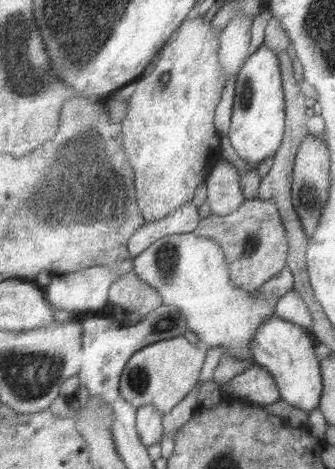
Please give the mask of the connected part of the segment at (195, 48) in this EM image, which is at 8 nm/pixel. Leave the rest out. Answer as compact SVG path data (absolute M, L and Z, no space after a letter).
M196 17L194 19L188 18L184 21L184 24L180 27L177 37L173 42L170 42L161 55L161 59L156 65L156 69L152 74L149 74L147 79L143 81L137 81L139 87L130 99L130 111L127 119L124 121L124 147L125 154L135 168L137 174L137 195L139 196L139 210L143 210L143 216L147 218L148 222L159 221L171 213L175 213L177 209L183 207L183 205L191 204L193 199L197 197L197 189L208 181L209 175L213 169L216 168L217 163L223 160L223 141L221 141L221 135L217 131L217 125L215 125L215 119L217 119L217 109L219 109L219 103L223 101L223 95L225 95L225 87L227 87L227 78L225 78L225 70L223 70L223 64L221 64L221 33L223 28L215 28L213 26L212 19L204 19L202 17Z

